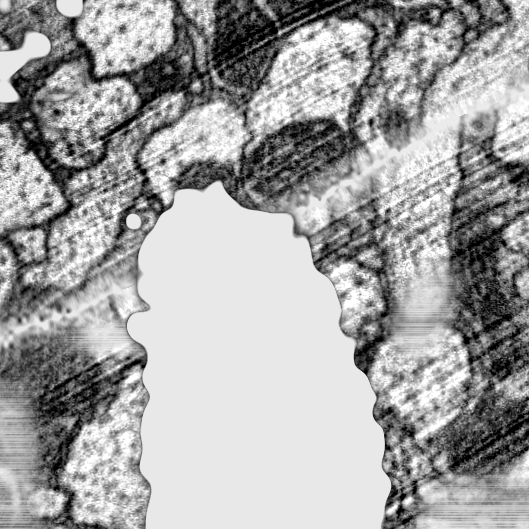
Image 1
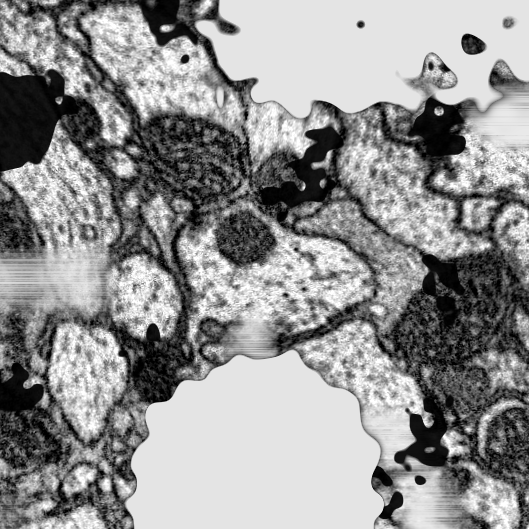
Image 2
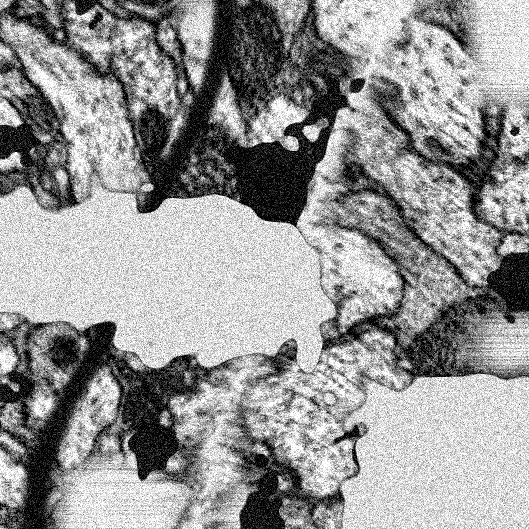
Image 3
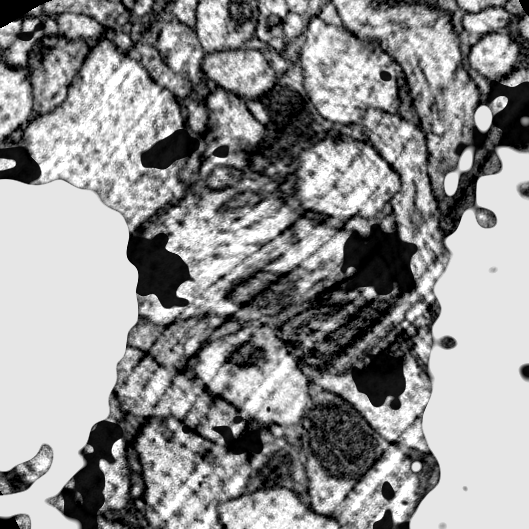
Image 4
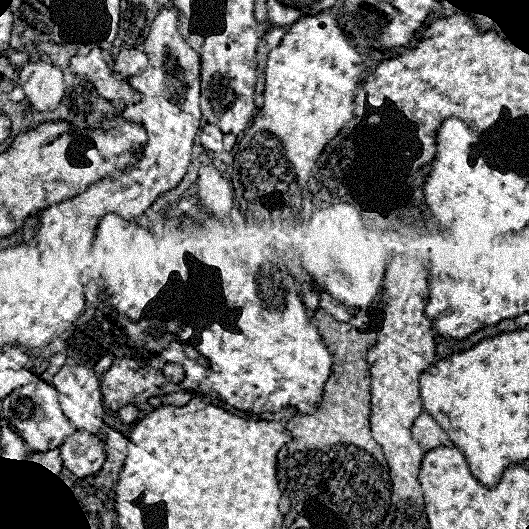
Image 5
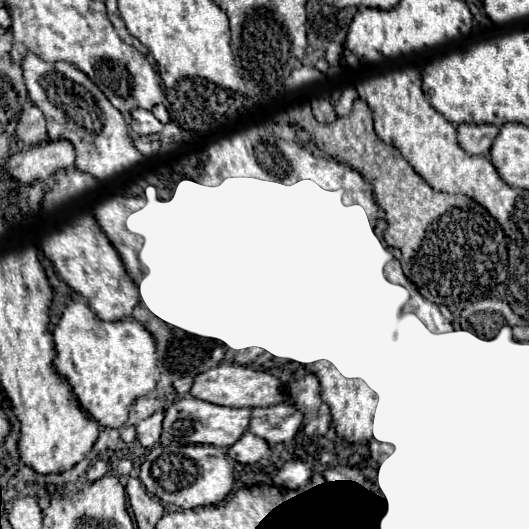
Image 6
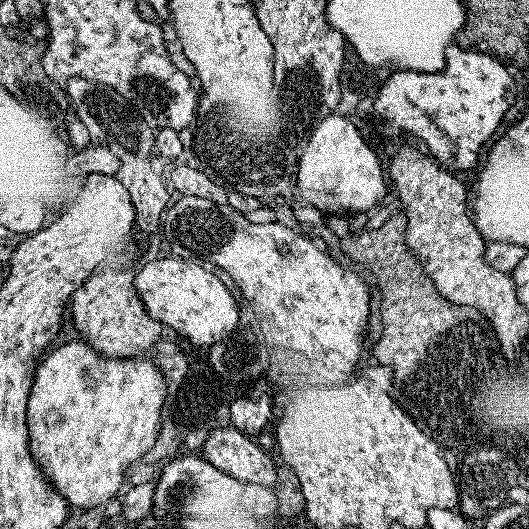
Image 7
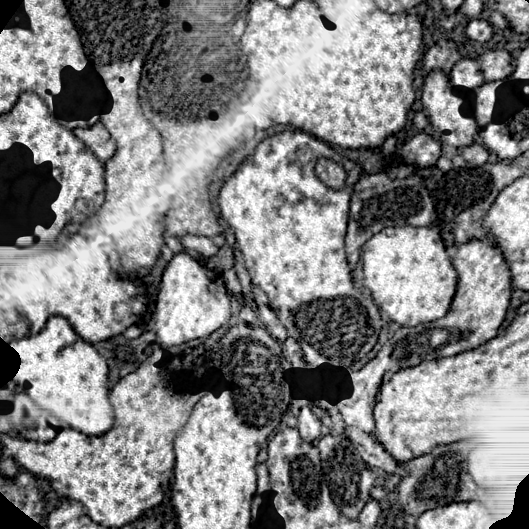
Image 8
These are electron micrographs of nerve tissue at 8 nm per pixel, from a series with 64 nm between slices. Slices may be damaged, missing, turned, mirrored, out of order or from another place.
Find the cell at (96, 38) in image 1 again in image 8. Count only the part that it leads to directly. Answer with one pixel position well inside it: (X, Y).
(58, 369)

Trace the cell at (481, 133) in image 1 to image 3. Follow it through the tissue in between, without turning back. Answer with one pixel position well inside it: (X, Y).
(14, 87)

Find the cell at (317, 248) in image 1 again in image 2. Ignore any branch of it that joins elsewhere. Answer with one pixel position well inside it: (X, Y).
(159, 219)

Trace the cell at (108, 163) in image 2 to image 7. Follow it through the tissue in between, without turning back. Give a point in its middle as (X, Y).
(168, 143)

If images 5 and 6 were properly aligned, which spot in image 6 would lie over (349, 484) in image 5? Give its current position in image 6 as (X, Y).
(467, 247)

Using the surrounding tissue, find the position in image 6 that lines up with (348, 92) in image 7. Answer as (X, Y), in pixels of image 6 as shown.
(312, 38)

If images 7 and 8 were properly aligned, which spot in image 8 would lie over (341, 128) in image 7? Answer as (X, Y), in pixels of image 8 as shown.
(164, 328)

